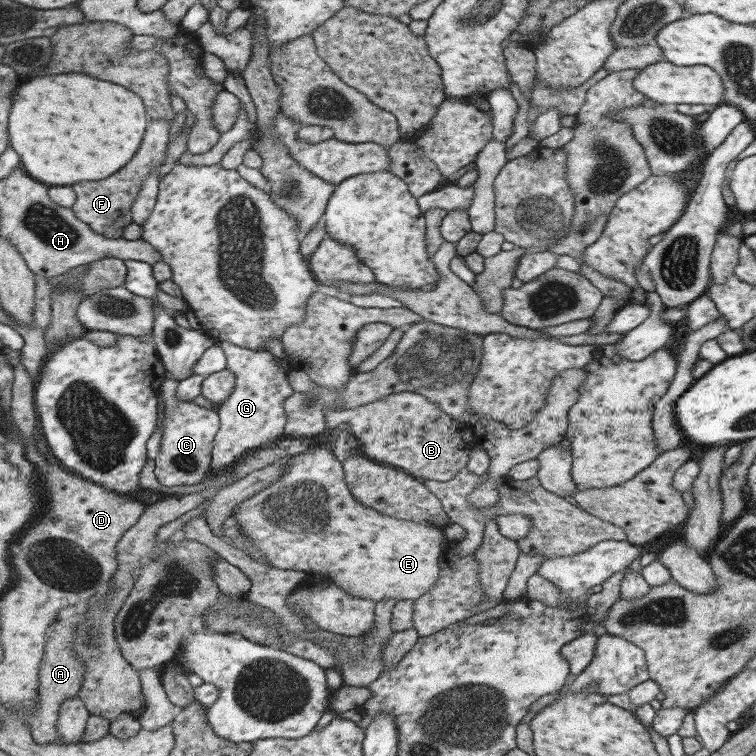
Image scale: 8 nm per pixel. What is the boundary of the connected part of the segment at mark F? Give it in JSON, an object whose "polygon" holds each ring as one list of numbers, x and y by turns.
{"polygon":[[148,118,141,144,136,154,133,154,133,158,125,164,125,168,117,170,117,174,111,174,105,180,81,182,81,184,70,186,76,196,71,209,77,220,81,220,93,232,102,234,105,238,117,239,122,236,123,229,132,222,131,203,139,191,141,179,147,177,147,173,153,167,159,167,165,159,167,142,165,128,165,119]]}

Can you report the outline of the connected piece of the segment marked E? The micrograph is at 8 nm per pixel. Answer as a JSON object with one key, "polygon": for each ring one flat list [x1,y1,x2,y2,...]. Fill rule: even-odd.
{"polygon":[[331,435,327,436,322,446,289,457,285,472,273,484,235,504,229,515,237,521,237,529,249,537,249,543,259,549,261,557,272,567,305,573,307,578,311,574,321,576,328,580,329,586,337,585,349,595,375,603,381,599,413,601,419,598,437,580,443,528,397,519,355,501,345,484,342,463,331,453,334,440]]}

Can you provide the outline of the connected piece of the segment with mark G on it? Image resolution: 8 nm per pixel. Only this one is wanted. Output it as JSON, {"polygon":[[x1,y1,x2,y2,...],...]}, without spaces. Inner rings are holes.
{"polygon":[[215,342,223,350,226,369,233,373,234,389,225,401,217,406,219,429,213,439,210,452,210,476,221,476,229,470,237,460,255,448,265,444,273,444,275,439,286,438,286,424,283,400,289,398,293,389,287,381,287,370,276,364,274,357,263,350,238,348,229,342]]}

